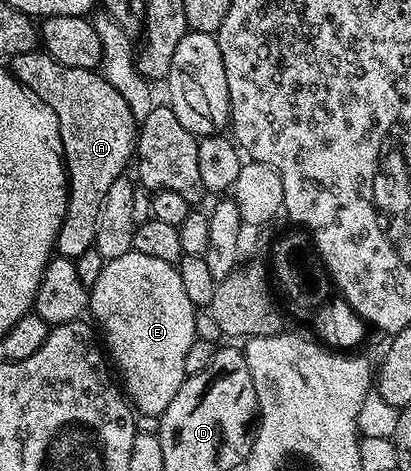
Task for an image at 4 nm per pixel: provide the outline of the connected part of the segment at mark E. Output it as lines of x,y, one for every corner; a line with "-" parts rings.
124,250
121,258
113,258
104,263
97,282
89,286
89,312
90,315
95,315
94,323
101,333
110,363
134,411
145,416
162,416
169,402
173,402
173,394
181,390
187,379
185,354
197,339
197,305
189,302
189,294
185,294
185,285
181,282
178,267
169,262
161,262
161,258
149,258
149,254

